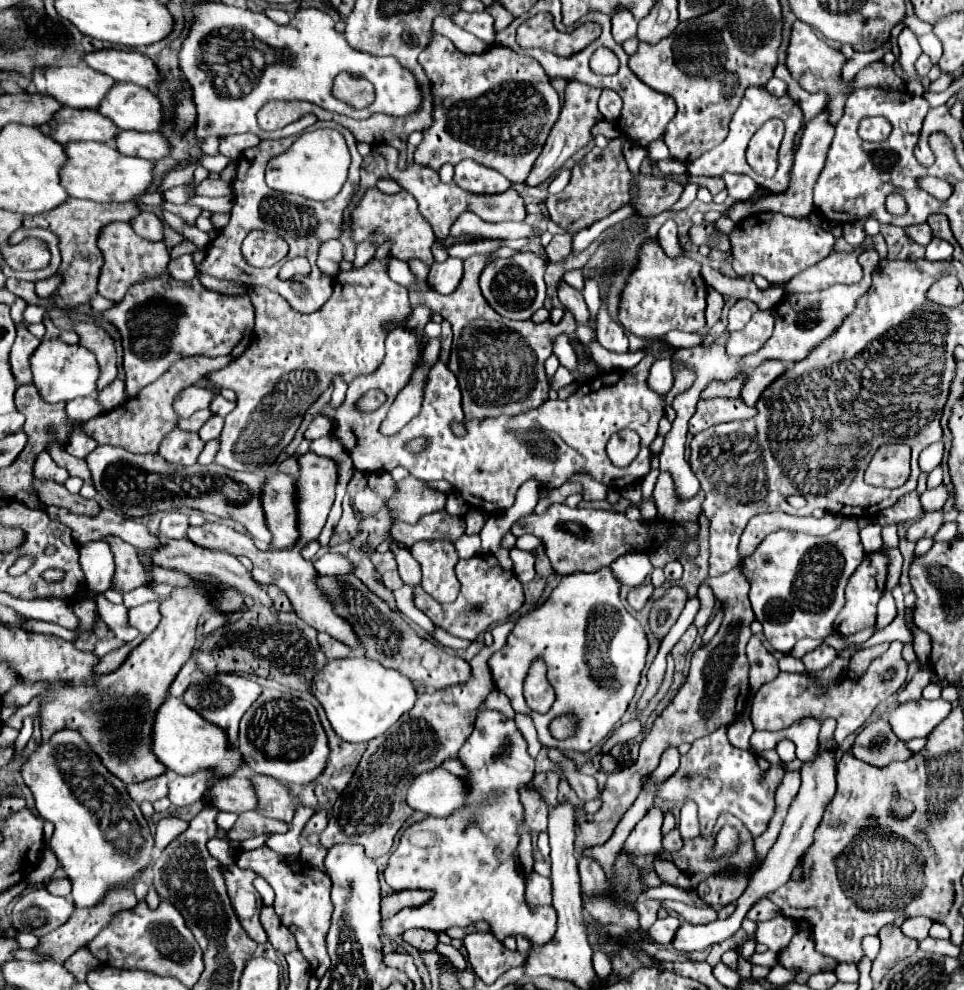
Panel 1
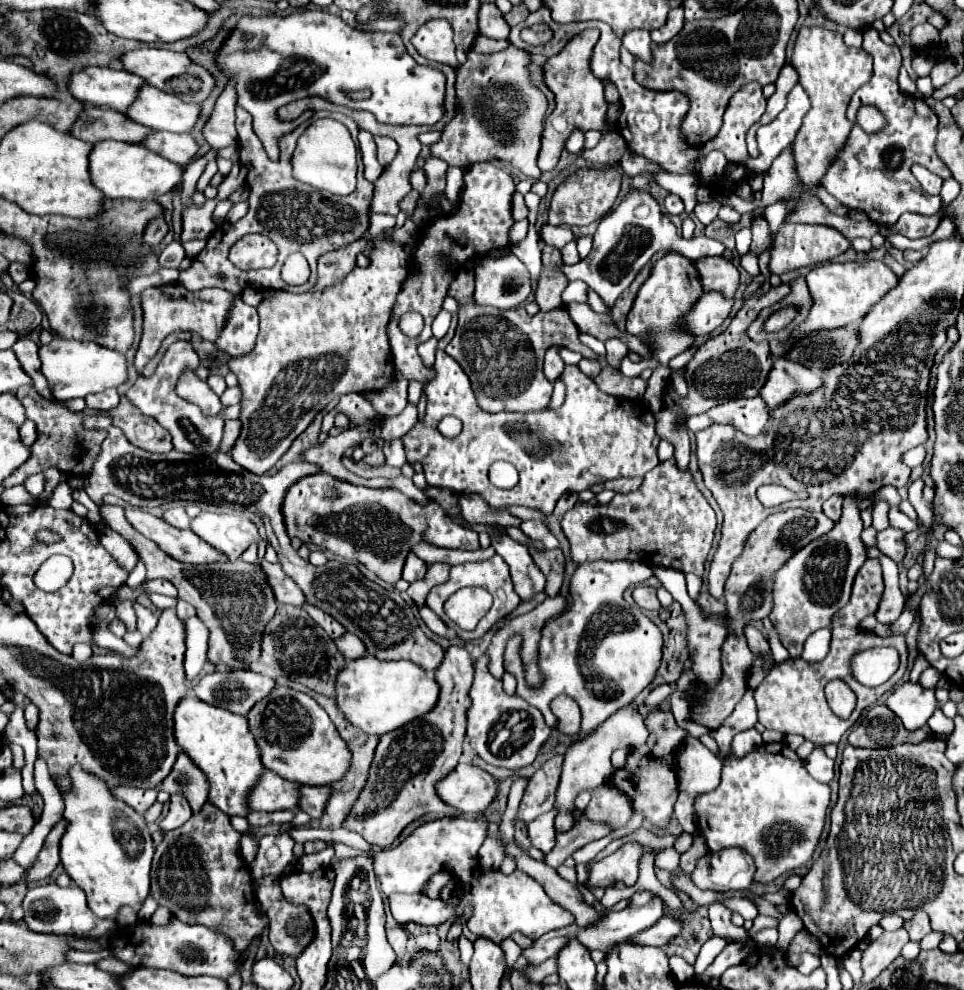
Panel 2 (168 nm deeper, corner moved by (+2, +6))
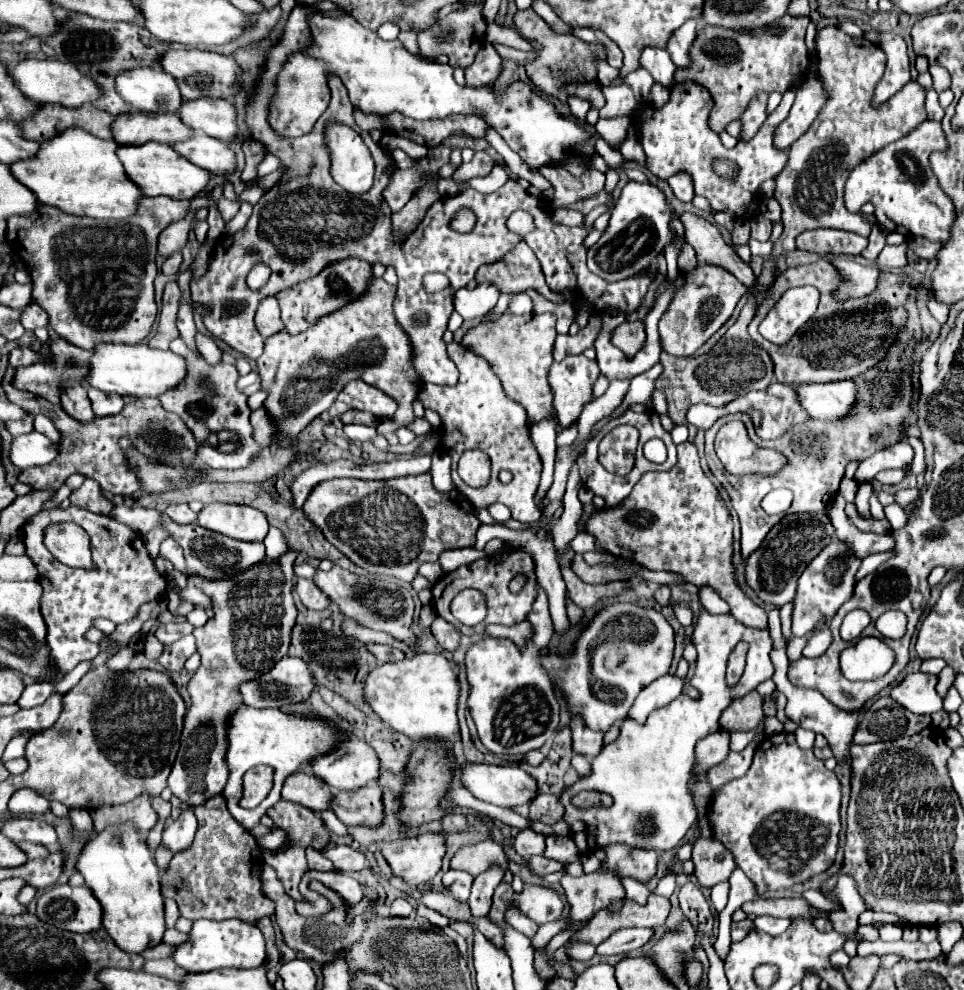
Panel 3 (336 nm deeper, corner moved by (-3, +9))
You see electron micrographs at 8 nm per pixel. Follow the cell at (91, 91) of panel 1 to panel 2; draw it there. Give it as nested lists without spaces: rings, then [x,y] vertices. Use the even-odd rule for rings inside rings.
[[[85,67],[69,75],[67,89],[81,101],[97,107],[125,111],[137,97],[143,79],[111,67]]]

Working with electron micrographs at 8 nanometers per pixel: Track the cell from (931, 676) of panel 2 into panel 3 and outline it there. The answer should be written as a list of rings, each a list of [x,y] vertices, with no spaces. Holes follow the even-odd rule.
[[[930,658],[930,660],[922,660],[922,666],[920,670],[922,672],[928,672],[928,674],[940,674],[940,670],[946,666],[944,660],[940,658]]]

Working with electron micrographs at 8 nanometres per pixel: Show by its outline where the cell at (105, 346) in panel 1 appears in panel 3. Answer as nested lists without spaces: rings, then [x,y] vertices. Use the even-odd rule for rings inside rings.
[[[170,196],[142,198],[138,214],[130,216],[128,220],[96,220],[88,216],[66,214],[50,206],[40,206],[42,218],[38,222],[20,216],[10,218],[6,240],[12,252],[26,264],[34,284],[32,300],[48,312],[50,328],[58,336],[86,350],[106,342],[138,344],[150,334],[158,314],[154,302],[158,236],[168,224],[186,218],[188,210],[190,200],[174,200]]]

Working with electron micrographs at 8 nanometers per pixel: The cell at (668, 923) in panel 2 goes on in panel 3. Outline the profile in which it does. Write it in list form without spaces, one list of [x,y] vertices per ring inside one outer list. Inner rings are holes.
[[[620,928],[612,932],[602,944],[596,946],[600,956],[612,954],[628,954],[640,946],[644,946],[652,938],[652,928]]]

